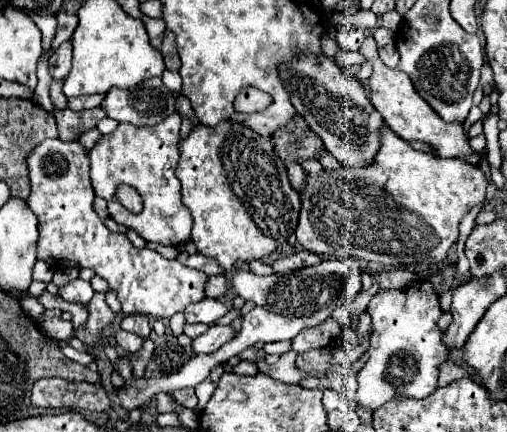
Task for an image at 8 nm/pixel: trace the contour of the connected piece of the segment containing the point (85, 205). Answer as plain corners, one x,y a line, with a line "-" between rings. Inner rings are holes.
46,139
38,143
36,149
28,155
28,179
30,179
30,197
26,199
30,211
38,219
38,259
46,261
52,269
92,269
98,277
108,281
108,287
118,295
118,301
122,303
122,313
126,315
146,315
156,319
170,319
174,313
184,311
190,303
202,301
204,287
208,281
208,275
196,269
190,269
176,259
164,259
162,255
150,251
150,249
138,249
130,243
130,239
122,233
110,231
104,221
96,215
92,201
94,201
94,189
90,185
90,161
86,149
78,141
60,141
60,139

